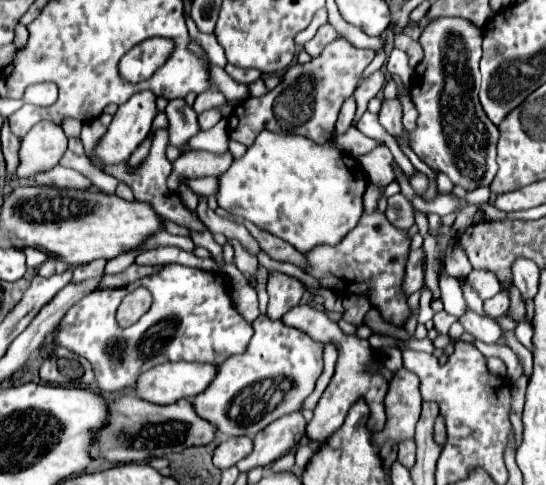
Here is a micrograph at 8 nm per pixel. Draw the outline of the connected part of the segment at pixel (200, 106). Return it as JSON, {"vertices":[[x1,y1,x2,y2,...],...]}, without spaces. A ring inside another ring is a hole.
{"vertices":[[211,90,211,92,205,92,205,94,199,94,195,104,193,104,193,110,199,114,199,112,205,112,205,110,211,110,211,108,217,108,225,118,229,118,229,114,233,112,233,106,227,102,227,98,221,96,221,92,217,90]]}

